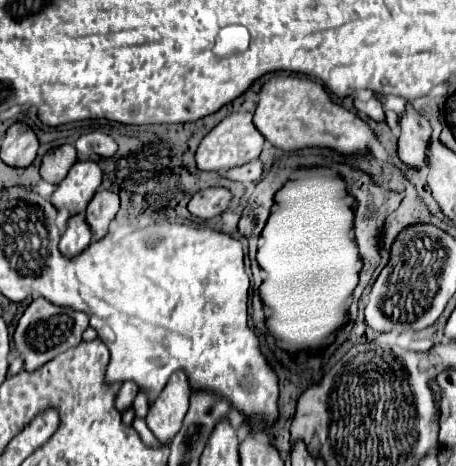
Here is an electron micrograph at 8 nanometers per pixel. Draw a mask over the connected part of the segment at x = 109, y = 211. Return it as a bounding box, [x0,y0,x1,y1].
[86,190,120,238]

